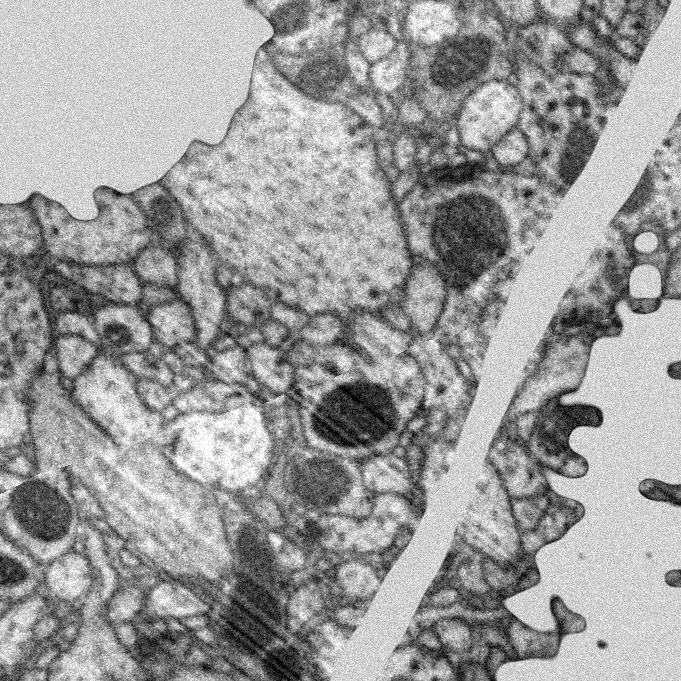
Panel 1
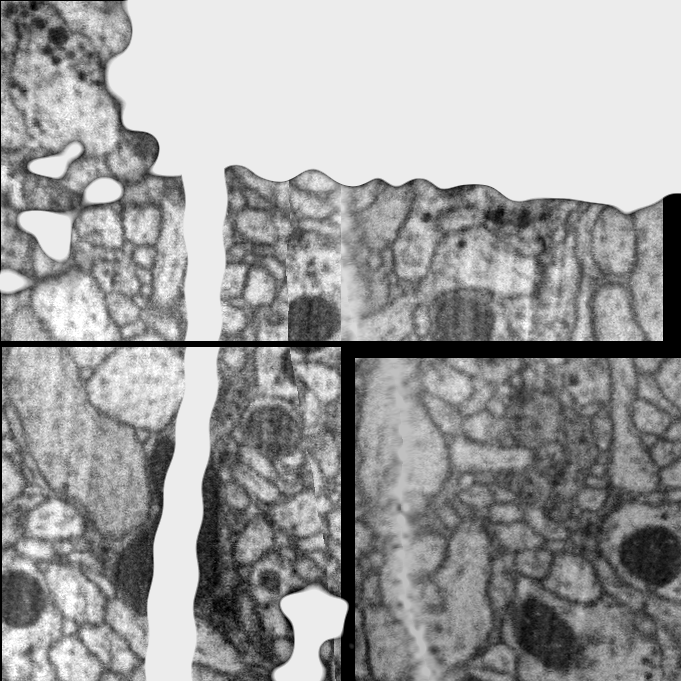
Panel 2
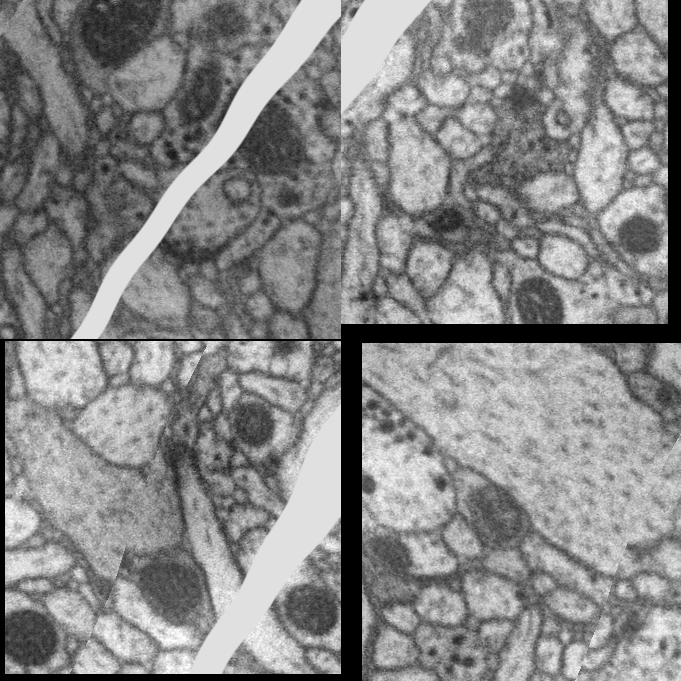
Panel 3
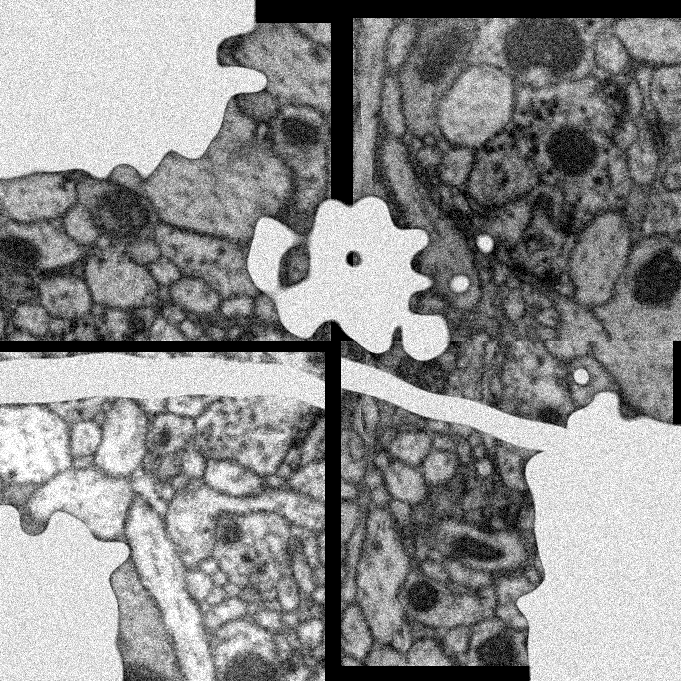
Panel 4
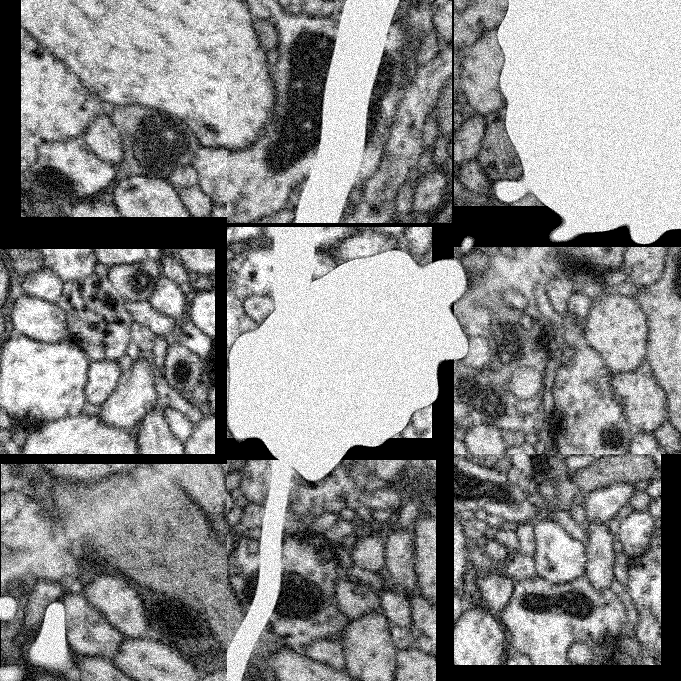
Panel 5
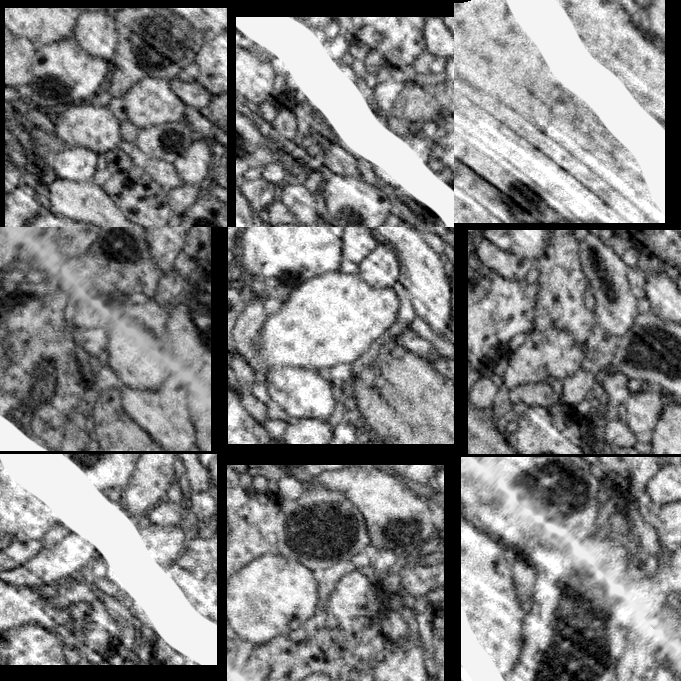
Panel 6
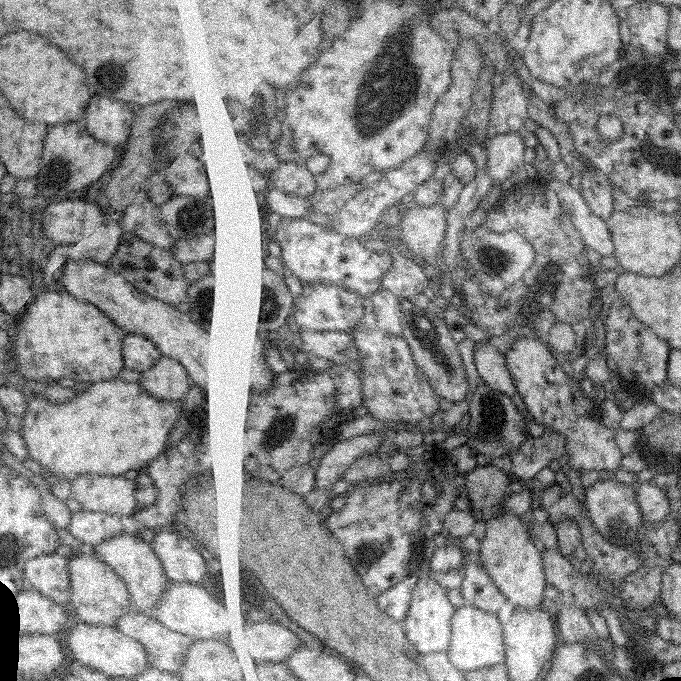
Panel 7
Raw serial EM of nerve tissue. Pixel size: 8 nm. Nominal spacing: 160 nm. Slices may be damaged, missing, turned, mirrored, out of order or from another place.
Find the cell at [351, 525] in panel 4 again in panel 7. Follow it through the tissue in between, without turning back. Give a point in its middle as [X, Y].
[436, 351]

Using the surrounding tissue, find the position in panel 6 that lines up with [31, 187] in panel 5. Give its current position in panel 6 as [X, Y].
[34, 99]

